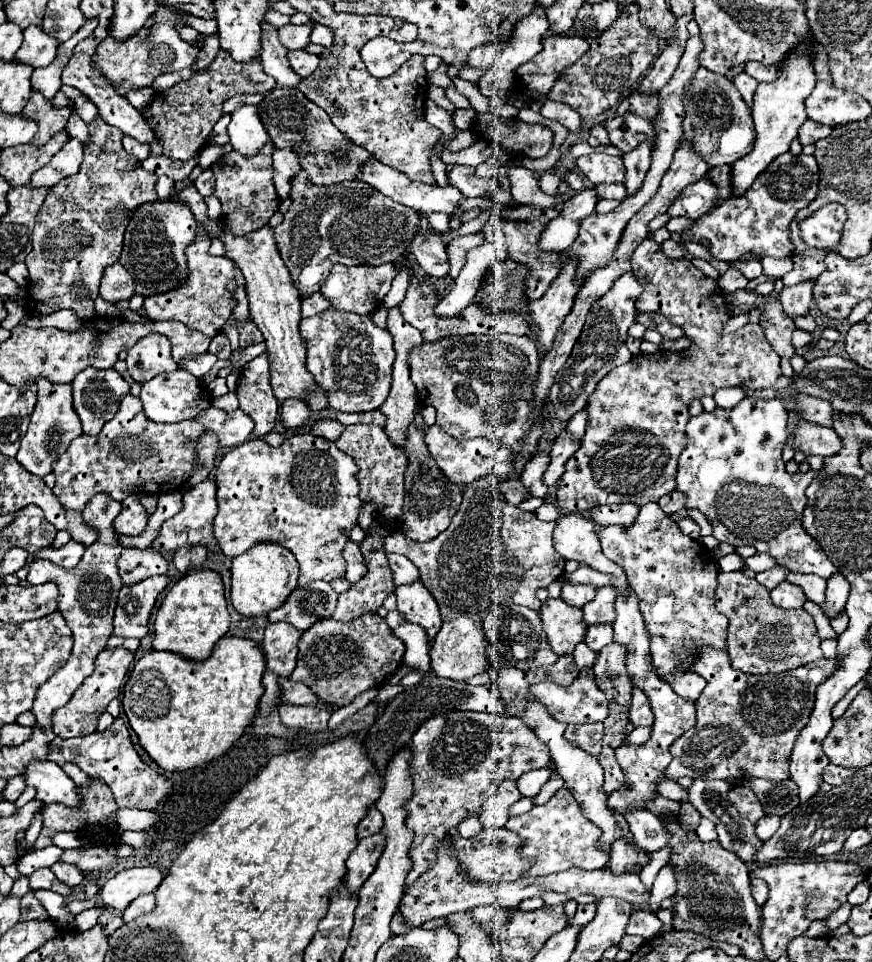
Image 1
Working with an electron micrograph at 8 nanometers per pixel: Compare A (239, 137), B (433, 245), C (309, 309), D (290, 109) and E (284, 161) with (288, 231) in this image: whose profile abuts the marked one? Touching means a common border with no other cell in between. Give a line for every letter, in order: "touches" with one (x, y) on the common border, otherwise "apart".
A: apart
B: touches (413, 238)
C: touches (310, 295)
D: touches (324, 185)
E: touches (291, 182)

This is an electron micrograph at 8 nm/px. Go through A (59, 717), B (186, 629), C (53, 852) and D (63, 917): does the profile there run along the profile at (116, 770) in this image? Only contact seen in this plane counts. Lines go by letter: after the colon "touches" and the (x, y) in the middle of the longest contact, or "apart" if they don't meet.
A: touches (75, 736)
B: apart
C: apart
D: apart

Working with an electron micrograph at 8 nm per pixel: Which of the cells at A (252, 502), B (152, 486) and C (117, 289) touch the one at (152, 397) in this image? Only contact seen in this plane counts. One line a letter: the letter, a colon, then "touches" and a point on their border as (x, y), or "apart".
A: apart
B: touches (168, 422)
C: apart

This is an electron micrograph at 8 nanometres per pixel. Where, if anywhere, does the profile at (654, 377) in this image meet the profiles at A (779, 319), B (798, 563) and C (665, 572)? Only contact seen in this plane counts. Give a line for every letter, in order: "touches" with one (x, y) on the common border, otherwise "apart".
A: touches (769, 341)
B: touches (681, 453)
C: touches (649, 502)

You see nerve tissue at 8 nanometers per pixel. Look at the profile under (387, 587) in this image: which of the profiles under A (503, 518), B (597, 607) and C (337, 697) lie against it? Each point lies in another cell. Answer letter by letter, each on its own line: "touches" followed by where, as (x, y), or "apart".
A: touches (383, 541)
B: apart
C: touches (355, 618)

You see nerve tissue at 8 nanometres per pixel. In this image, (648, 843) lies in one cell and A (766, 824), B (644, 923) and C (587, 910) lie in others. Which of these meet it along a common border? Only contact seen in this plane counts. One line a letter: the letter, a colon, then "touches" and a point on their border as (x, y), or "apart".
A: apart
B: apart
C: apart

